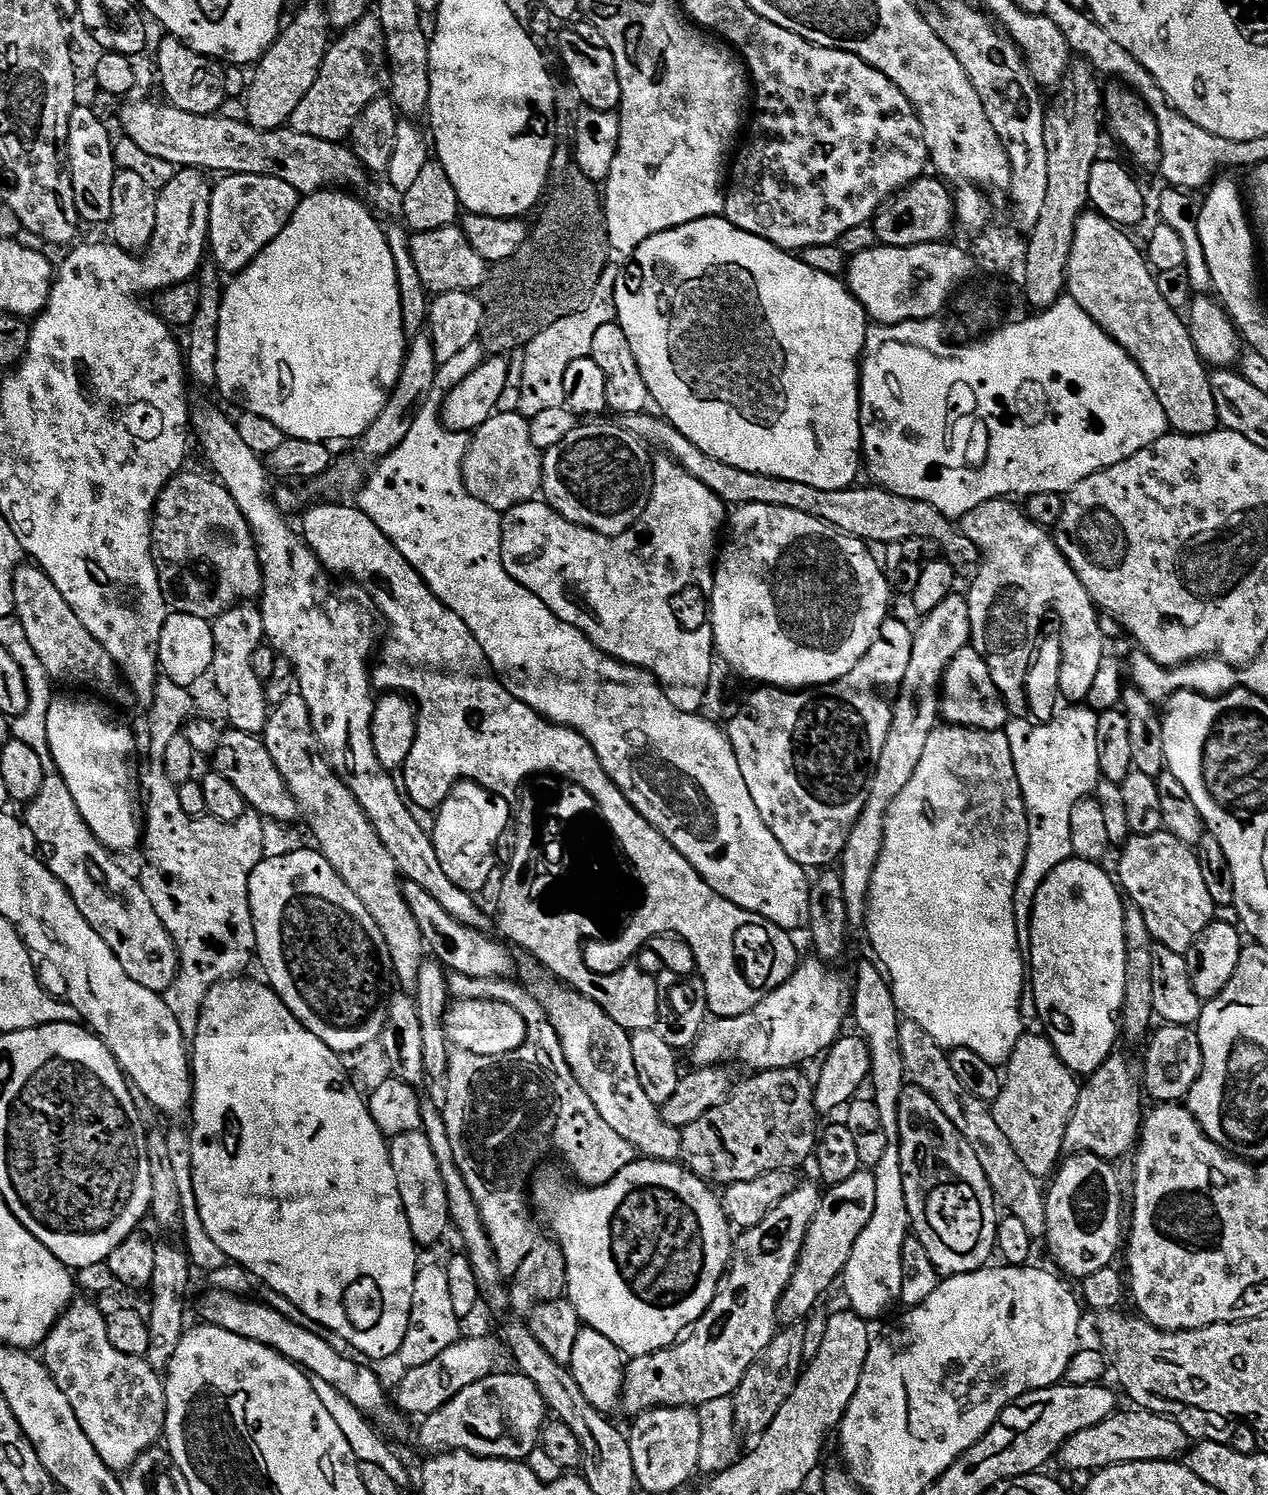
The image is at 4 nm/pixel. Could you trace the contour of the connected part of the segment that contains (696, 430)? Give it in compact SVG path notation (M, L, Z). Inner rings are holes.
M700 216L697 220L692 218L685 219L684 223L676 224L672 227L676 231L676 296L672 296L672 304L664 304L664 308L617 308L618 323L624 332L626 342L628 343L631 356L636 359L635 371L640 374L644 383L649 388L651 399L656 402L657 406L664 411L663 419L671 423L678 429L686 439L698 448L698 450L715 458L719 455L725 456L729 466L734 466L740 472L749 472L752 476L773 476L782 478L790 482L813 483L817 486L831 485L832 479L839 472L856 472L862 468L862 429L860 426L860 374L861 369L858 367L858 361L861 359L860 354L860 318L862 319L862 309L859 302L851 295L847 283L839 275L823 273L821 270L811 269L802 261L799 255L791 251L777 248L776 245L764 240L761 236L754 235L753 232L747 232L744 227L733 222L731 219L720 216ZM716 432L732 432L732 436L716 436Z

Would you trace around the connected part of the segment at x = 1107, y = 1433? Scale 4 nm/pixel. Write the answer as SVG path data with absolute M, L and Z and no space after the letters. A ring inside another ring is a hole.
M1145 1408L1119 1409L1092 1425L1075 1429L1058 1449L1056 1457L1070 1470L1101 1468L1124 1461L1171 1460L1184 1453L1192 1440L1168 1416L1157 1416Z

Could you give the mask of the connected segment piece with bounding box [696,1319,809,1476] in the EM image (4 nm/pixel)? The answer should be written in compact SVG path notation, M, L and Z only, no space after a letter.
M805 1319L783 1327L770 1343L757 1353L756 1360L743 1376L742 1385L730 1400L733 1421L728 1433L729 1438L721 1439L717 1445L716 1458L710 1460L697 1458L696 1460L696 1466L706 1474L704 1476L720 1474L734 1466L744 1454L744 1440L750 1436L759 1437L766 1431L782 1404L790 1398L806 1362L804 1354L808 1340L808 1325L809 1321Z

